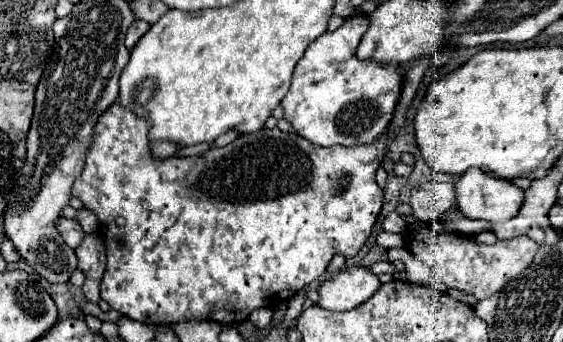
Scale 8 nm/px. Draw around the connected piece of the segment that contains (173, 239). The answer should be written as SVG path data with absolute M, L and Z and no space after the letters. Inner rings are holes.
M444 50L436 56L428 56L418 60L416 66L412 66L410 70L406 70L406 82L404 82L404 90L402 90L402 98L400 104L396 108L396 116L390 124L390 130L386 136L382 136L376 144L372 146L312 146L310 142L306 142L302 136L298 134L288 134L282 132L278 128L268 130L262 128L258 132L252 134L242 134L238 136L234 142L230 142L228 146L214 146L208 152L200 154L200 156L190 156L190 158L178 158L178 156L170 156L168 160L156 158L150 154L150 138L148 138L148 130L150 130L150 122L146 118L136 116L132 110L128 110L126 106L122 106L120 102L114 102L100 118L98 124L94 126L94 142L90 146L90 150L86 152L86 160L88 164L84 166L82 174L78 176L78 180L72 186L72 194L84 204L84 208L92 210L100 222L100 226L106 230L104 232L104 246L106 246L106 256L108 256L108 268L104 272L102 284L100 284L100 296L102 300L106 300L116 312L120 312L122 316L142 322L142 324L150 324L150 326L172 326L176 322L202 322L202 320L212 320L212 322L220 322L220 324L230 324L230 326L238 326L238 322L246 322L246 318L256 310L256 308L274 308L278 304L282 304L284 300L290 300L298 290L302 290L304 286L308 286L310 282L318 280L334 254L342 254L342 256L356 256L360 252L360 248L366 244L368 236L372 234L372 228L380 216L382 210L382 188L376 184L376 170L380 168L380 162L384 158L384 150L388 144L390 134L404 122L404 114L406 114L406 106L410 104L424 72L430 68L432 62L444 64L450 56L454 54L454 50ZM186 172L192 172L194 176L202 176L202 184L204 190L202 198L196 198L194 194L188 194L184 180L186 180Z

